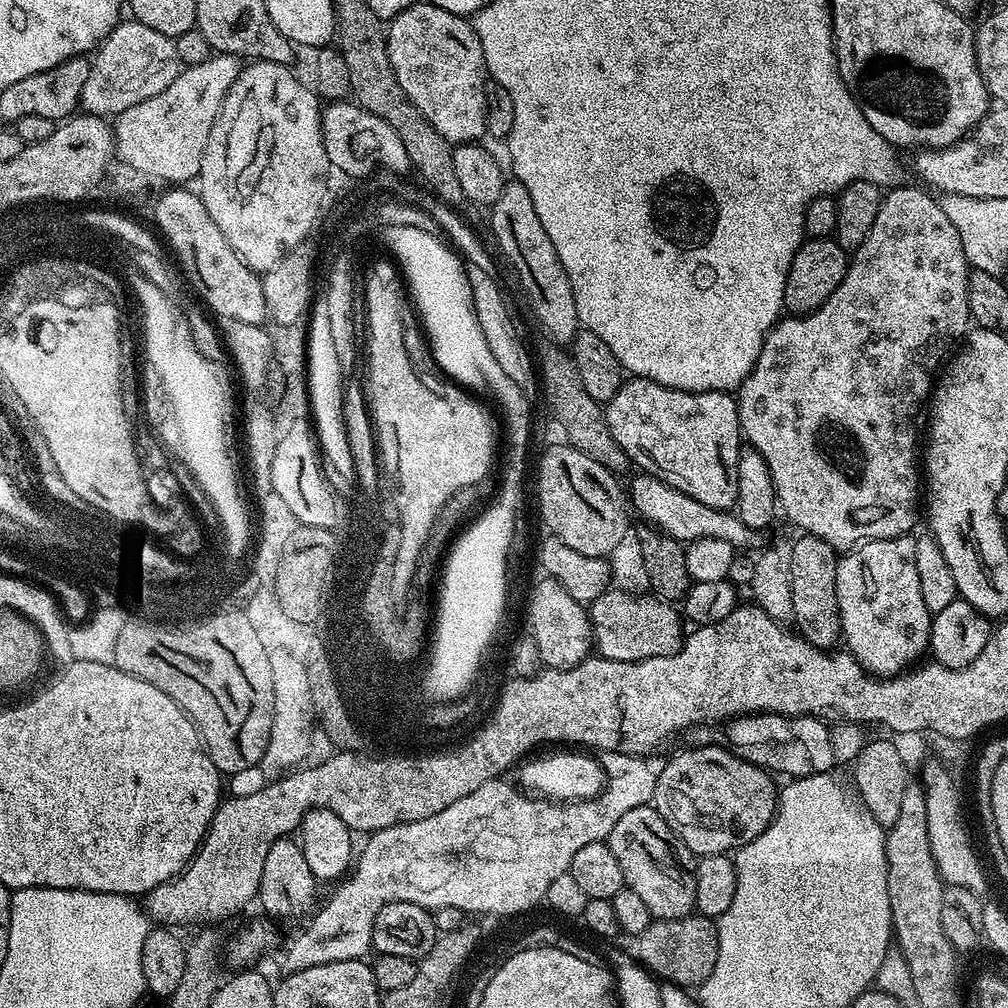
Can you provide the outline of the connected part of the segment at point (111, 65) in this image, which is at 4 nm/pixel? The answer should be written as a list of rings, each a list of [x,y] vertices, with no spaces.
[[[125,19],[117,23],[95,49],[90,60],[90,75],[86,77],[86,86],[82,86],[80,108],[89,116],[115,118],[130,110],[130,106],[162,94],[162,90],[178,78],[181,67],[173,37],[158,34],[158,30],[150,30],[150,26],[142,26],[137,20]]]

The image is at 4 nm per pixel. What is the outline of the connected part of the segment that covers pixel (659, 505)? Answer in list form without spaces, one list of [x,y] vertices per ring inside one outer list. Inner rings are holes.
[[[636,474],[632,480],[630,508],[635,515],[637,512],[644,519],[645,525],[655,528],[657,532],[663,532],[671,540],[681,542],[721,540],[734,550],[752,550],[748,548],[756,547],[759,549],[765,543],[765,533],[761,529],[746,526],[739,516],[731,511],[714,510],[710,506],[702,506],[702,502],[694,502],[690,494],[682,494],[682,490],[674,490],[674,486],[662,482],[656,476]]]

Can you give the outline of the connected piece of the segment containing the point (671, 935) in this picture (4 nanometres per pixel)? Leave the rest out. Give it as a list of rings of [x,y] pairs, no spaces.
[[[689,914],[669,920],[653,919],[641,936],[635,937],[635,959],[653,976],[685,990],[695,989],[706,982],[718,958],[716,925],[707,916]]]

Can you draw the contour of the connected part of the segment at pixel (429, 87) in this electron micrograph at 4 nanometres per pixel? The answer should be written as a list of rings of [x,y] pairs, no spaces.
[[[414,2],[387,25],[386,35],[394,78],[398,78],[398,86],[402,86],[406,98],[418,106],[422,118],[426,118],[426,122],[430,122],[430,126],[434,126],[434,130],[453,146],[483,141],[486,136],[484,86],[489,74],[484,64],[482,42],[478,42],[478,34],[474,34],[471,23],[465,17],[450,14],[450,10],[442,10],[430,2]]]

